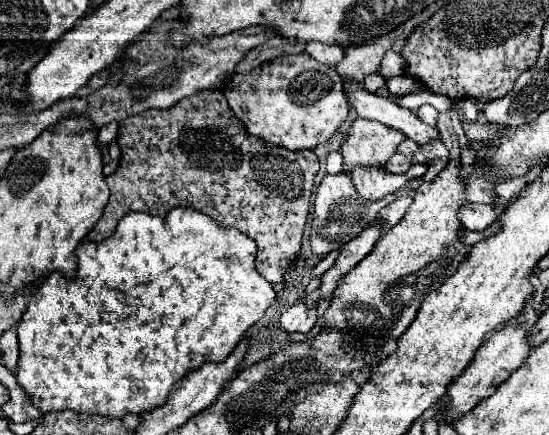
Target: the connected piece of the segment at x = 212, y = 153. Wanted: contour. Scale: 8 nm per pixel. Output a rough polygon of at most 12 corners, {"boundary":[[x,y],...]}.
{"boundary":[[222,91],[118,123],[88,233],[188,207],[256,241],[282,283],[314,151],[268,153]]}

